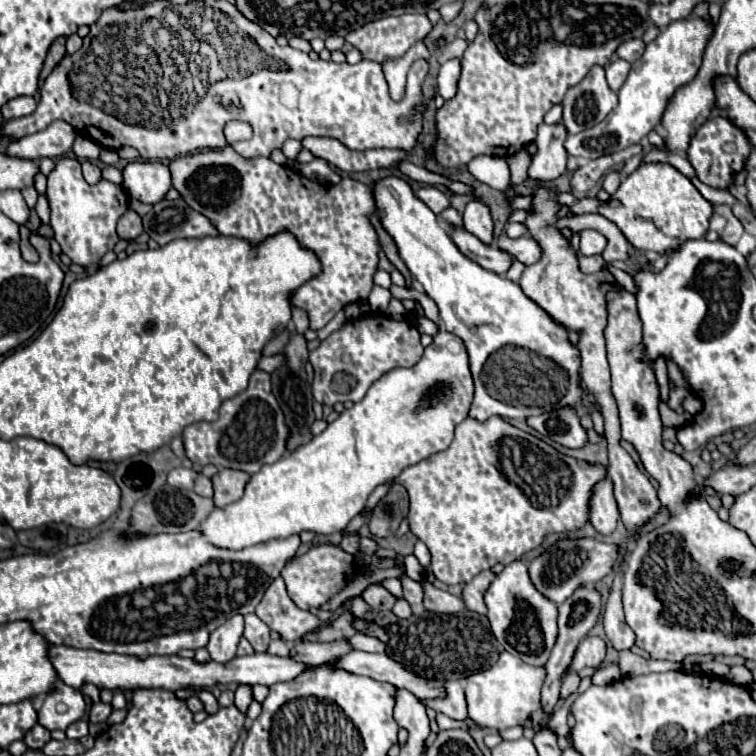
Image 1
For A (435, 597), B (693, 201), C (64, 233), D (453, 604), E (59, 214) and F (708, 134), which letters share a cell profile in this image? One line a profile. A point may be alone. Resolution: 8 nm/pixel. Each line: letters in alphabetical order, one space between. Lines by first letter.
A D
B
C E
F

